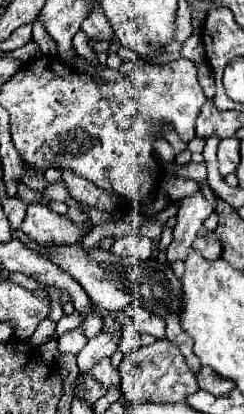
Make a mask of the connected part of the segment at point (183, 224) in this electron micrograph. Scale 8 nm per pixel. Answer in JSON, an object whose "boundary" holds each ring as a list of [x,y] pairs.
{"boundary":[[[196,192],[192,196],[186,196],[180,200],[180,210],[176,214],[178,224],[174,228],[173,242],[186,248],[186,235],[198,234],[198,228],[202,222],[214,212],[212,204],[202,196],[202,192]]]}

